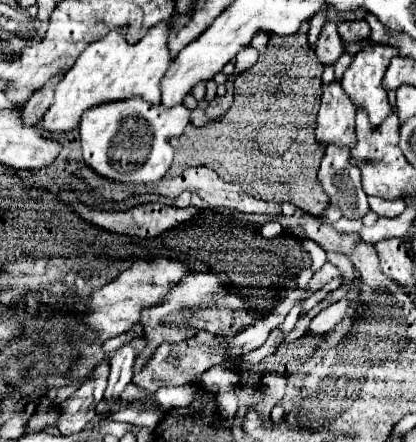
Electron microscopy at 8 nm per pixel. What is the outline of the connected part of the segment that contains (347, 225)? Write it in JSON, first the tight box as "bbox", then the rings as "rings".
{"bbox":[333,217,363,234],"rings":[[[345,217],[340,218],[333,224],[334,229],[339,233],[350,234],[356,233],[363,227],[362,219],[346,219]]]}

